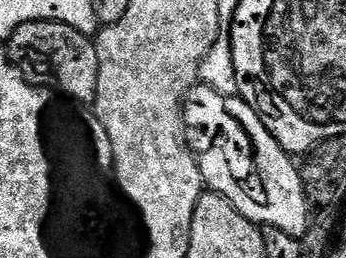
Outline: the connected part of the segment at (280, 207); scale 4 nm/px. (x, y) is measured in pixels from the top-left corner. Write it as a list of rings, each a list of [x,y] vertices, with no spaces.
[[[234,97],[232,103],[232,121],[250,135],[256,135],[260,143],[260,153],[256,153],[258,161],[252,161],[252,151],[250,151],[250,161],[246,153],[236,153],[236,141],[230,145],[230,135],[224,139],[216,139],[214,147],[207,156],[199,156],[200,170],[204,176],[205,186],[211,192],[219,193],[234,206],[243,217],[256,222],[263,227],[273,225],[282,231],[298,238],[305,236],[304,232],[308,229],[308,205],[310,198],[304,193],[304,178],[301,170],[296,169],[293,158],[282,148],[266,131],[266,127],[258,127],[258,118],[260,118],[245,101],[239,97]]]

